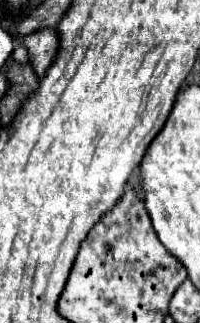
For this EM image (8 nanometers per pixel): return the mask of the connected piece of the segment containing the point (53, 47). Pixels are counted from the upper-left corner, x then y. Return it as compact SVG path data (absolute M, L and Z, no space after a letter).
M41 29L39 33L17 37L17 41L27 47L29 61L31 61L35 73L41 77L47 71L47 67L53 63L53 57L57 55L57 49L59 49L57 31L55 29Z

